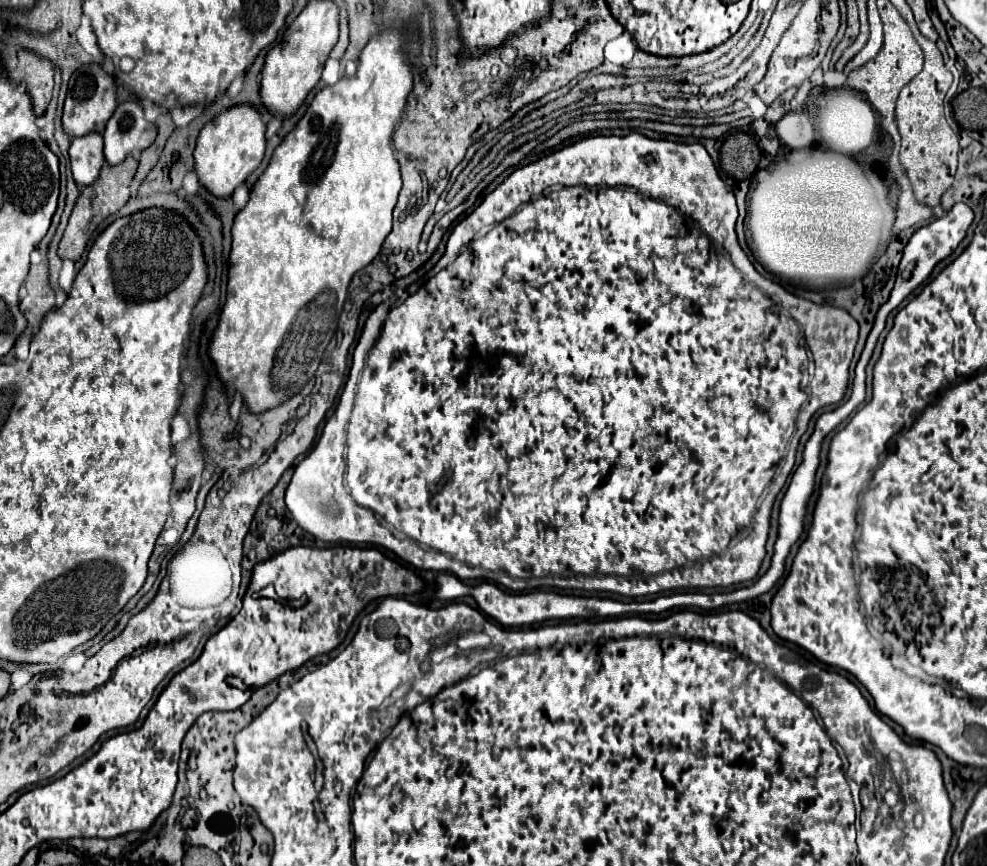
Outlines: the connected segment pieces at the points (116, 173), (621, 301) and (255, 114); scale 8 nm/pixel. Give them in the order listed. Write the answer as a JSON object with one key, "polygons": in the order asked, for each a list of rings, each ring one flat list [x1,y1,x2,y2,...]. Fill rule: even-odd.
{"polygons":[[[127,156,123,162,119,162,115,166,105,162,99,178,93,184,85,186,81,190,81,196,77,198,77,204,75,204,73,214,69,218,67,230,63,234,63,240,59,242,59,256,61,258,69,258,69,260,79,260,81,258,91,234,97,230,101,220,105,220,109,214,117,212,129,200,129,184,135,176,135,170,137,170,137,160,133,156]],[[631,132,631,134,627,134,627,136,587,136,587,138,581,138,581,140,577,140,577,142,575,142,575,144,569,144,569,146,565,146,565,148,561,148,561,150,557,150,557,152,553,152,553,154,549,154,549,156,545,156,545,158,541,158,541,160,537,160,537,162,533,162,533,164,527,164,527,166,523,166,523,168,517,168,517,170,515,170,515,172,513,172,513,174,511,174,511,176,509,176,509,178,507,178,507,180,505,180,505,182,503,182,503,184,501,184,501,186,497,186,497,188,495,188,495,190,493,190,493,192,491,192,491,194,487,194,487,196,485,196,485,200,483,200,483,202,481,202,481,204,479,204,479,206,477,206,477,208,475,208,475,210,473,210,473,212,471,212,471,214,469,214,469,216,467,216,467,218,463,218,463,220,461,220,461,222,459,222,459,224,457,224,457,226,455,226,455,228,453,228,453,232,451,232,451,236,449,236,449,240,447,240,447,248,445,248,445,252,444,252,444,254,443,254,443,256,442,256,442,257,441,257,441,259,440,259,440,260,439,260,439,261,438,261,438,262,437,262,437,264,436,264,436,265,435,265,435,266,434,266,434,267,433,267,433,268,432,268,432,269,431,269,431,270,430,270,430,271,429,271,429,272,428,272,428,273,427,273,427,274,426,274,426,275,425,275,425,277,424,277,424,279,423,279,423,280,428,280,428,279,430,279,430,278,431,278,431,277,433,277,433,278,431,278,431,280,429,280,429,282,427,282,427,284,425,284,425,286,421,286,421,288,419,288,419,290,417,290,417,292,415,292,415,294,413,294,413,296,409,296,409,298,407,298,407,300,405,300,405,302,403,302,403,304,401,304,401,306,397,306,397,308,393,308,393,310,391,310,391,312,389,312,389,302,383,302,383,304,379,304,379,306,377,306,377,307,376,307,376,308,375,308,375,309,374,309,374,310,373,310,373,311,372,311,372,312,371,312,371,314,369,314,369,318,367,318,367,322,365,322,365,324,363,324,363,329,362,329,362,330,361,330,361,336,359,336,359,340,357,340,357,346,355,346,355,352,353,352,353,358,352,358,352,365,351,365,351,368,350,368,350,373,349,373,349,377,348,377,348,380,347,380,347,382,346,382,346,384,345,384,345,387,344,387,344,388,343,388,343,394,341,394,341,400,339,400,339,404,337,404,337,408,335,408,335,412,333,412,333,416,331,416,331,418,329,418,329,420,327,420,327,422,325,422,325,428,323,428,323,434,321,434,321,438,319,438,319,442,317,442,317,444,315,444,315,448,313,448,313,450,311,450,311,452,309,452,309,456,305,456,305,460,303,460,303,462,301,462,301,464,299,464,299,466,297,466,297,468,295,468,295,474,293,474,293,478,291,478,291,482,289,482,289,486,287,486,287,492,285,492,285,504,287,504,287,508,289,508,289,512,291,512,291,514,293,514,293,518,295,518,295,520,297,520,297,524,299,524,299,526,301,526,301,528,303,528,303,530,307,530,307,532,311,532,311,534,313,534,313,536,315,536,315,538,319,538,319,540,323,540,323,542,343,542,343,540,345,540,345,542,363,542,363,544,373,544,373,546,381,546,381,548,385,548,385,550,391,550,391,552,393,552,393,554,395,554,395,556,397,556,397,558,399,558,399,560,403,560,403,562,405,562,405,564,409,564,409,566,413,566,413,568,417,568,417,570,437,570,437,572,445,572,445,570,447,570,447,572,451,572,451,574,455,574,455,576,457,576,457,578,461,578,461,580,487,580,487,582,497,582,497,584,499,584,499,586,503,586,503,588,509,588,509,590,513,590,513,592,523,592,523,590,539,590,539,588,569,588,569,590,585,590,585,592,613,592,613,594,619,594,619,596,629,596,629,598,637,598,637,596,645,596,645,580,643,580,643,578,639,578,639,580,637,580,637,578,631,578,631,576,655,576,655,582,657,582,657,592,671,592,671,590,699,590,699,588,725,588,725,586,731,586,731,584,739,584,739,582,747,582,747,580,751,580,751,578,755,578,755,576,757,576,757,572,759,572,759,566,761,566,761,562,763,562,763,559,764,559,764,558,765,558,765,544,767,544,767,536,769,536,769,520,771,520,771,508,773,508,773,502,775,502,775,498,777,498,777,494,779,494,779,492,781,492,781,488,783,488,783,486,785,486,785,478,787,478,787,476,789,476,789,474,791,474,791,470,793,470,793,466,795,466,795,462,794,462,794,457,795,457,795,454,796,454,796,451,797,451,797,447,798,447,798,444,799,444,799,438,801,438,801,436,803,436,803,434,805,434,805,432,807,432,807,424,809,424,809,420,811,420,811,416,813,416,813,414,815,414,815,412,817,412,817,410,819,410,819,408,823,408,823,406,829,406,829,404,837,404,837,402,841,402,841,400,843,400,843,396,845,396,845,392,847,392,847,384,849,384,849,364,851,364,851,360,853,360,853,350,855,350,855,344,857,344,857,336,859,336,859,324,857,324,857,320,855,320,855,318,853,318,853,316,851,316,851,314,849,314,849,312,847,312,847,310,841,310,841,308,833,308,833,306,827,306,827,304,813,304,813,302,809,302,809,300,803,300,803,298,799,298,799,296,793,296,793,294,789,294,789,292,787,292,787,290,783,290,783,288,781,288,781,286,779,286,779,284,775,284,775,282,771,282,771,280,767,280,767,278,763,278,763,276,761,276,761,274,759,274,759,272,755,272,755,268,753,268,753,264,751,264,751,262,749,262,749,258,747,258,747,254,745,254,745,252,743,252,743,250,741,250,741,246,739,246,739,244,737,244,737,234,735,234,735,220,737,220,737,204,735,204,735,194,733,194,733,188,731,188,731,186,729,186,729,184,725,184,725,182,723,182,723,180,721,180,721,176,719,176,719,172,717,172,717,168,715,168,715,164,713,164,713,160,711,160,711,156,709,156,709,154,707,154,707,150,705,150,705,148,703,148,703,146,701,146,701,144,699,144,699,142,693,142,693,144,685,144,685,142,671,142,671,140,653,140,653,138,647,138,647,136,643,136,643,134,639,134,639,132],[587,186,629,186,629,188,635,188,635,190,639,190,639,192,631,192,631,190,623,190,623,188,603,188,603,190,599,190,599,188,587,188],[494,224,497,224,497,226,495,226,495,228,493,228,493,230,491,230,491,232,489,232,489,234,485,234,485,236,483,236,483,238,477,238,477,240,474,240,474,239,475,239,475,238,476,238,476,234,477,234,477,233,478,233,478,232,479,232,479,230,480,230,480,229,481,229,481,228,483,228,483,227,485,227,485,226,493,226,493,225,494,225]],[[249,102,235,104,217,114,211,122,207,122,199,132,195,146,195,172,201,184,209,188,215,196,231,196,233,190,261,164,267,142,265,132,267,124,263,122,261,112]]]}

